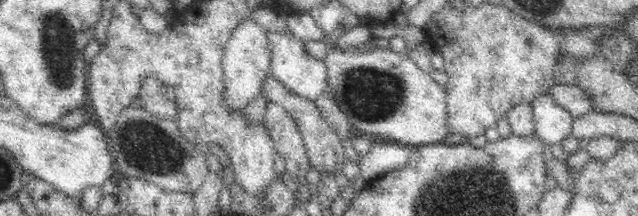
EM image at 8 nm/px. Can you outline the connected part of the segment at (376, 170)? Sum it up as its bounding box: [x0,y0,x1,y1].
[359,140,410,182]

